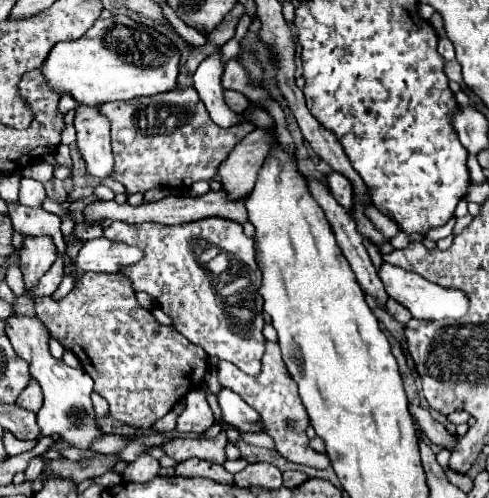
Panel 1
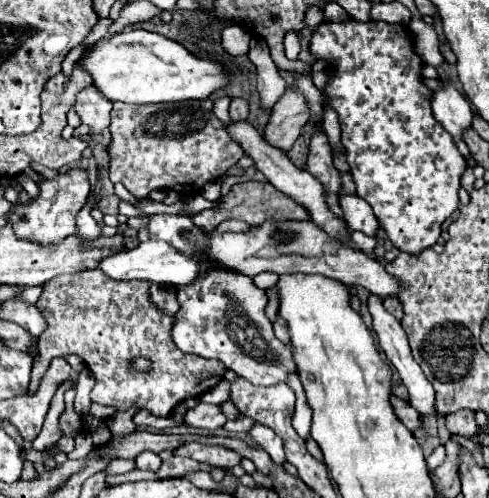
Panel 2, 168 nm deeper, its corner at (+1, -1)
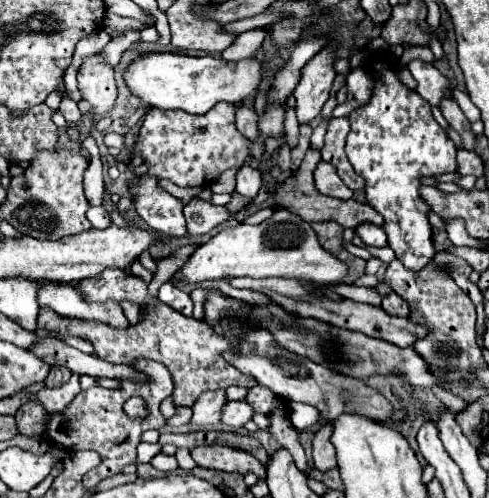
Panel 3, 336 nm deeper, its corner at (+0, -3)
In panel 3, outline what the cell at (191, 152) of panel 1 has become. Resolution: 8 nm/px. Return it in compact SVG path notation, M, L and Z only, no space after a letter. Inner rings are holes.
M216 104L210 112L202 116L190 116L182 110L158 110L148 108L142 116L140 132L132 144L132 154L142 158L148 168L148 176L158 180L172 180L178 186L194 188L208 186L228 168L240 168L246 154L260 156L262 148L246 140L234 126L234 104Z

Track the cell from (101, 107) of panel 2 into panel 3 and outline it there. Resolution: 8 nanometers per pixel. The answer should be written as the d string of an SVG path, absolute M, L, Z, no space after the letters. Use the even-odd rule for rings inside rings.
M88 56L78 70L78 90L82 94L82 100L90 104L90 112L84 114L86 118L98 120L106 116L112 110L118 94L114 70L100 58Z

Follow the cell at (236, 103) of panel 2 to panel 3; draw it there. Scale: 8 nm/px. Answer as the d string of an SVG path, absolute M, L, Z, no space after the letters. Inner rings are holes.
M236 106L236 128L242 136L246 136L248 140L254 140L258 134L258 116L252 108L246 106Z

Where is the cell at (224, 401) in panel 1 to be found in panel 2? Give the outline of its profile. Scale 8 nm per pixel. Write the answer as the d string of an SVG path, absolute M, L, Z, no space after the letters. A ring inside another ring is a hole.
M255 424L251 430L249 430L249 436L271 456L271 460L277 464L277 466L283 466L285 464L285 450L283 450L283 440L273 432L269 430L267 426L261 426L261 424Z

